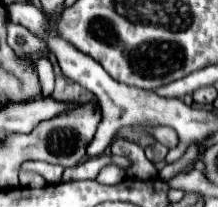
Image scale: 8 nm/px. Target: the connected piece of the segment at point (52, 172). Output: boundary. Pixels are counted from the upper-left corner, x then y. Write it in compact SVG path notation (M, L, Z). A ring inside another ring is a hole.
M26 161L26 163L22 163L22 167L20 167L20 169L22 169L22 171L38 173L38 175L42 175L48 183L56 183L56 181L60 181L60 177L62 177L62 167L52 167L50 163Z

